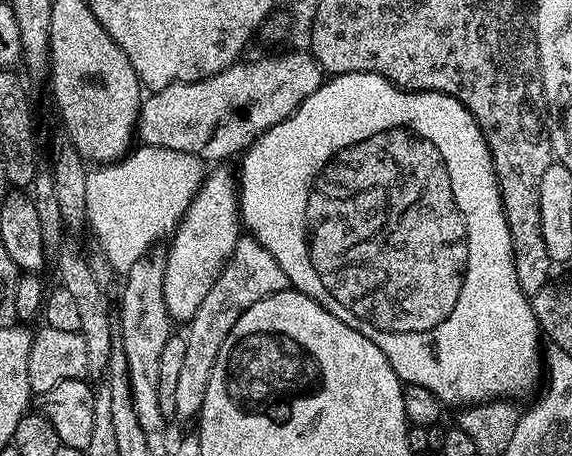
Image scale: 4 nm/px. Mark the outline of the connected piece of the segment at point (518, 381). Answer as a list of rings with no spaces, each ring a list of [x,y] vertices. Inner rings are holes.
[[[347,72],[341,76],[333,75],[331,78],[325,79],[320,88],[314,90],[314,94],[310,94],[310,98],[306,98],[299,104],[286,119],[278,122],[262,135],[257,136],[256,141],[244,149],[239,160],[238,199],[240,201],[240,218],[243,227],[247,231],[248,228],[252,231],[249,232],[251,239],[257,240],[262,247],[270,250],[270,254],[276,259],[278,266],[282,266],[289,285],[295,291],[305,292],[308,296],[313,296],[326,310],[330,310],[330,314],[334,314],[334,318],[342,318],[342,322],[346,322],[346,326],[358,330],[358,334],[362,334],[366,338],[370,338],[370,342],[374,342],[374,346],[378,346],[378,350],[382,350],[382,354],[386,354],[390,366],[396,371],[398,378],[404,384],[426,386],[426,390],[430,390],[430,394],[437,396],[441,405],[444,406],[448,406],[448,404],[467,406],[470,404],[483,404],[486,400],[497,398],[517,398],[516,396],[526,395],[535,386],[536,379],[538,379],[538,384],[542,376],[542,348],[540,352],[542,331],[535,310],[532,308],[531,299],[525,296],[524,291],[518,286],[518,274],[514,270],[508,219],[504,216],[504,207],[500,201],[500,187],[496,181],[496,171],[492,165],[492,151],[489,150],[488,144],[484,140],[484,131],[478,126],[478,122],[472,117],[468,108],[462,106],[462,102],[458,102],[458,98],[447,96],[441,92],[407,92],[406,89],[391,84],[389,80],[373,72]]]

